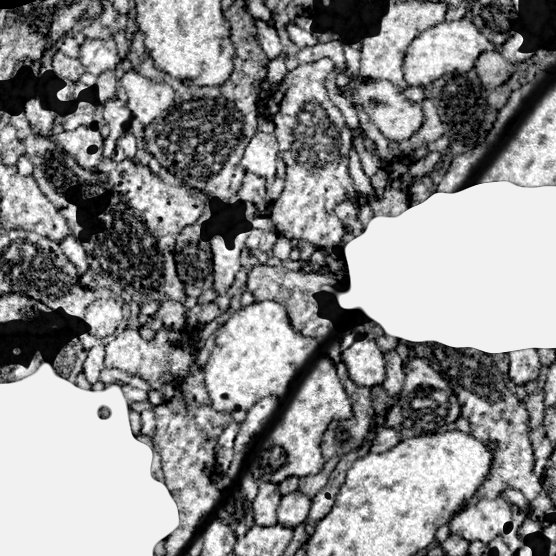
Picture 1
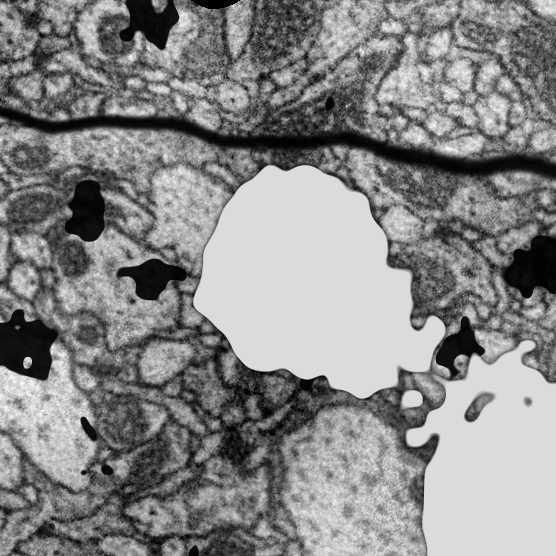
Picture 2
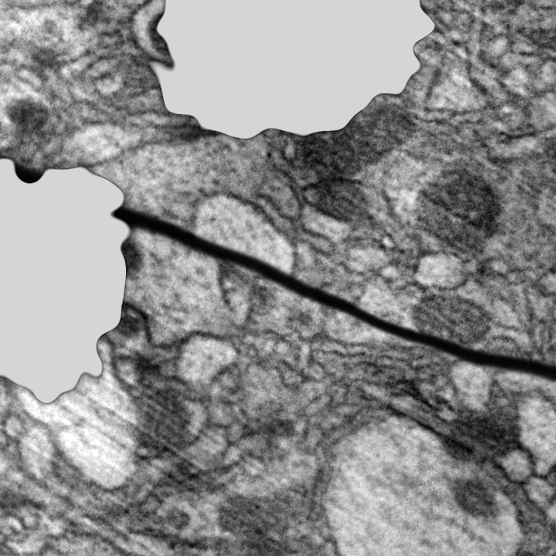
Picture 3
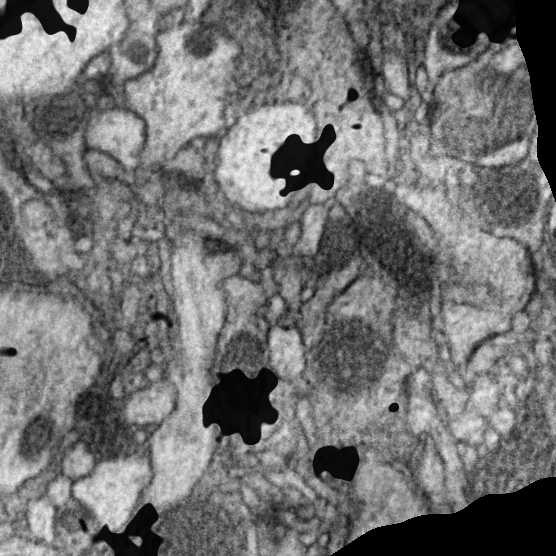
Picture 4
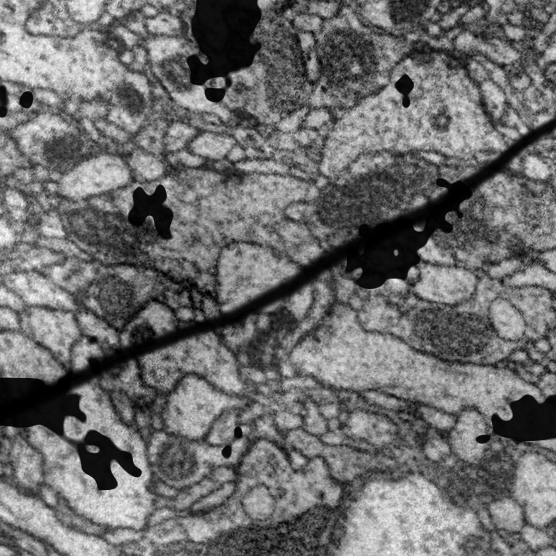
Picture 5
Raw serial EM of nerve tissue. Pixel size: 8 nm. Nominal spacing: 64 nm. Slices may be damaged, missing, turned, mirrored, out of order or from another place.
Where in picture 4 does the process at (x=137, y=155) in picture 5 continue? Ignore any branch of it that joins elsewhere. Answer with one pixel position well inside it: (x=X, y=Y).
(x=359, y=33)

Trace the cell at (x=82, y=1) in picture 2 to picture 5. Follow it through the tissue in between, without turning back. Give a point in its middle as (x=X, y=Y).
(x=166, y=24)

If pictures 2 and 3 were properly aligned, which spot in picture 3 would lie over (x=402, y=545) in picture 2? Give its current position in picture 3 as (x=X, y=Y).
(x=436, y=546)

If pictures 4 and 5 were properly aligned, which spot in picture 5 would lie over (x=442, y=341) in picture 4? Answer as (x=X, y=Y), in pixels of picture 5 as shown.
(x=480, y=159)

